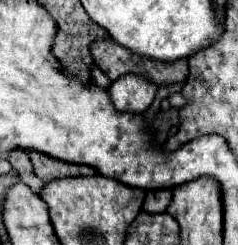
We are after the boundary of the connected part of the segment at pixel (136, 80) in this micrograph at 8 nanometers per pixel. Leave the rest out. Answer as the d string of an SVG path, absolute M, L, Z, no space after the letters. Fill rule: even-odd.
M123 75L111 87L111 101L117 111L143 113L155 99L157 85L139 75Z

